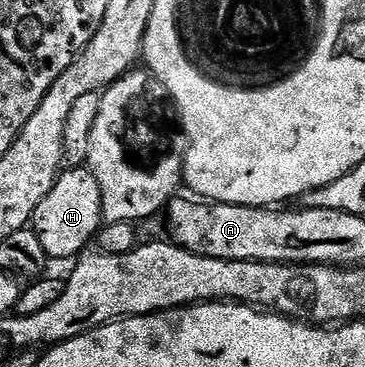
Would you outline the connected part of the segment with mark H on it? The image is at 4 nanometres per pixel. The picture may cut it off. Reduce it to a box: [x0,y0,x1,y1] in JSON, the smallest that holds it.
[32,167,102,261]

